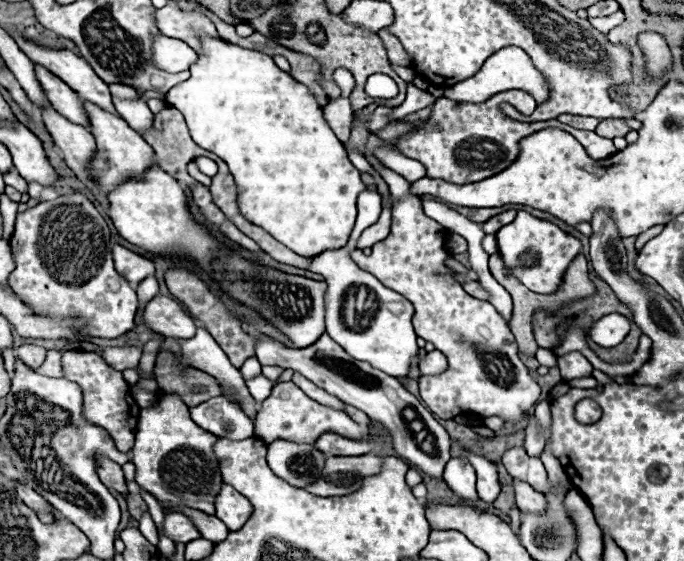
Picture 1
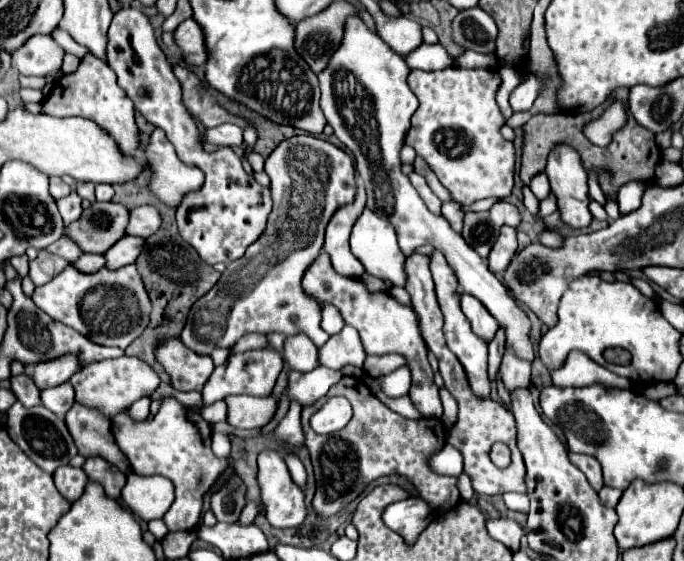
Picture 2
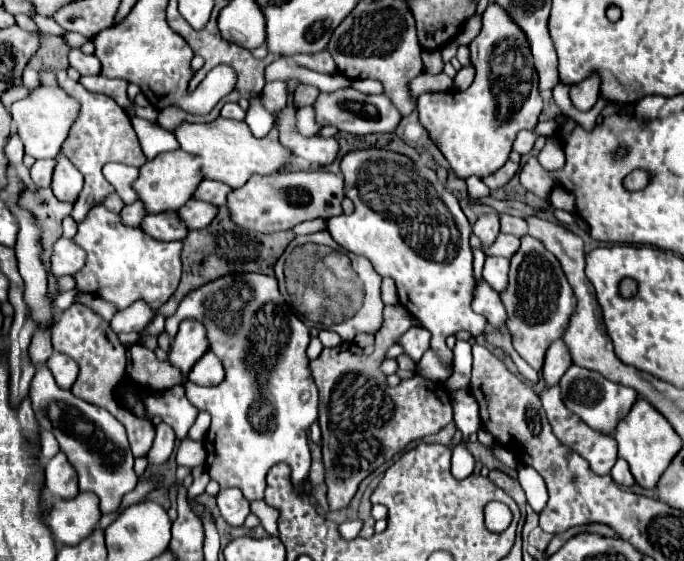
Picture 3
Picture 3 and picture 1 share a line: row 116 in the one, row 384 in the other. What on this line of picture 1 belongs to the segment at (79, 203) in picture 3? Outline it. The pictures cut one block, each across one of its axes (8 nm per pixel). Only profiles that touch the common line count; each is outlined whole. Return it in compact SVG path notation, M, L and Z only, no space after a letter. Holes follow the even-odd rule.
M70 350L62 354L62 366L64 366L64 376L72 382L76 382L82 390L84 402L82 402L82 416L88 420L88 424L96 424L104 428L116 448L120 452L130 452L134 446L134 436L136 436L136 424L138 424L138 412L140 406L134 402L130 384L124 380L122 372L112 370L106 366L106 362L94 354L94 352L80 352L80 350Z

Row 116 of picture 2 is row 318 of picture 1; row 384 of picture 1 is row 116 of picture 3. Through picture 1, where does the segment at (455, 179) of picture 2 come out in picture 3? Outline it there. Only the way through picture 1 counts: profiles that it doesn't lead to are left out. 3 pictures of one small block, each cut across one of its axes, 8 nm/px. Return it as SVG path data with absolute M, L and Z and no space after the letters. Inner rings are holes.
M496 2L488 4L482 30L470 44L476 78L464 92L426 92L418 98L420 124L428 130L430 140L438 146L456 176L472 174L484 178L504 166L510 156L514 138L520 130L534 130L542 112L538 92L538 74L526 34Z

